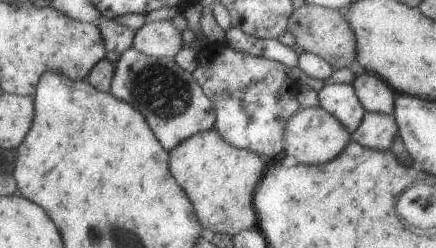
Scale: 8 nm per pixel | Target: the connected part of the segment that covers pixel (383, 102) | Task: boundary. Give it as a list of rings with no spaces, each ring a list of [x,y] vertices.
[[[365,71],[352,83],[359,101],[367,112],[377,112],[393,116],[397,92],[375,73]]]

